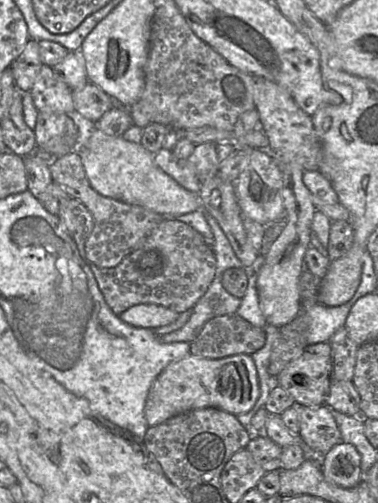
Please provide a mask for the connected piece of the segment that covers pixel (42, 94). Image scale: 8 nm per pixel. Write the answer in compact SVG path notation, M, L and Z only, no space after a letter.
M43 66L29 91L39 111L74 113L72 90L61 80L52 67Z

